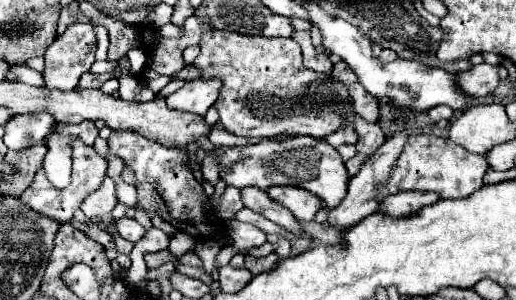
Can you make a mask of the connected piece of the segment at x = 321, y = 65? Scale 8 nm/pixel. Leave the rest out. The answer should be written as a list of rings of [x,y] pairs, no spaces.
[[[294,32],[292,38],[302,46],[302,54],[304,54],[304,66],[314,70],[314,72],[322,72],[322,74],[332,74],[332,62],[324,52],[318,52],[310,40],[310,32]]]

